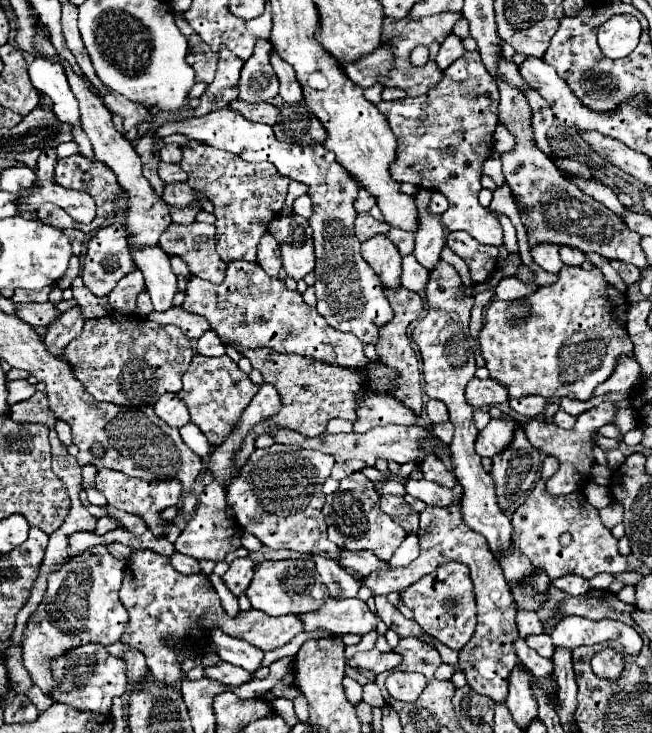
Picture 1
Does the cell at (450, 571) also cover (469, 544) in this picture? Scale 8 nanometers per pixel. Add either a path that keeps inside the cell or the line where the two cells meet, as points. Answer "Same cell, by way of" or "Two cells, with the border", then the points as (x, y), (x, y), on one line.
Two cells, with the border (413, 584), (419, 578), (434, 572), (441, 564), (454, 560), (455, 562), (466, 564), (470, 568), (476, 602)

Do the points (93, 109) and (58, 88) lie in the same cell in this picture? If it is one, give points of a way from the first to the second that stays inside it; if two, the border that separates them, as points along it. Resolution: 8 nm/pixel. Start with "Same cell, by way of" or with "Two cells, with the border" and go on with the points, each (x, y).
Two cells, with the border (56, 55), (55, 60), (63, 65), (69, 86), (78, 100), (81, 124), (85, 134), (87, 134), (91, 141), (96, 161)

